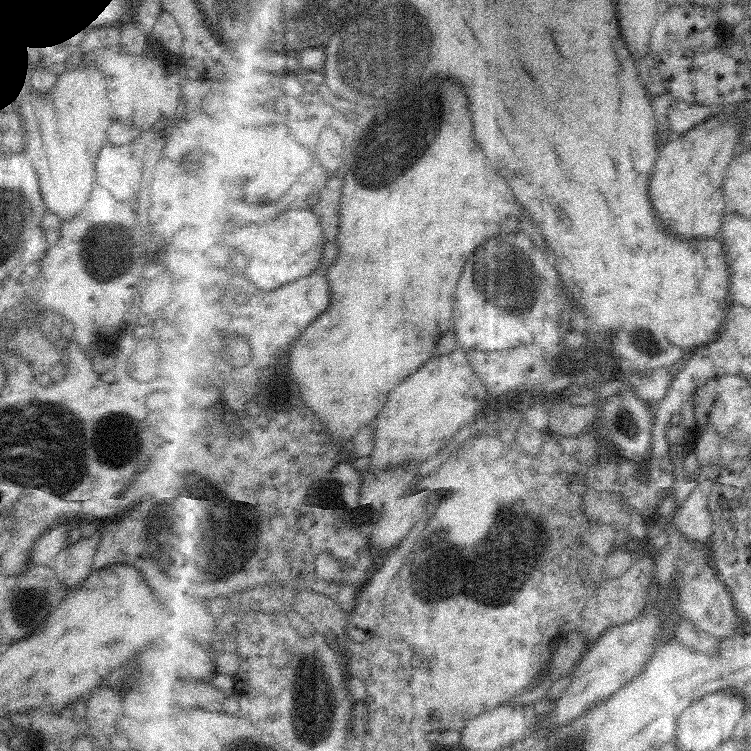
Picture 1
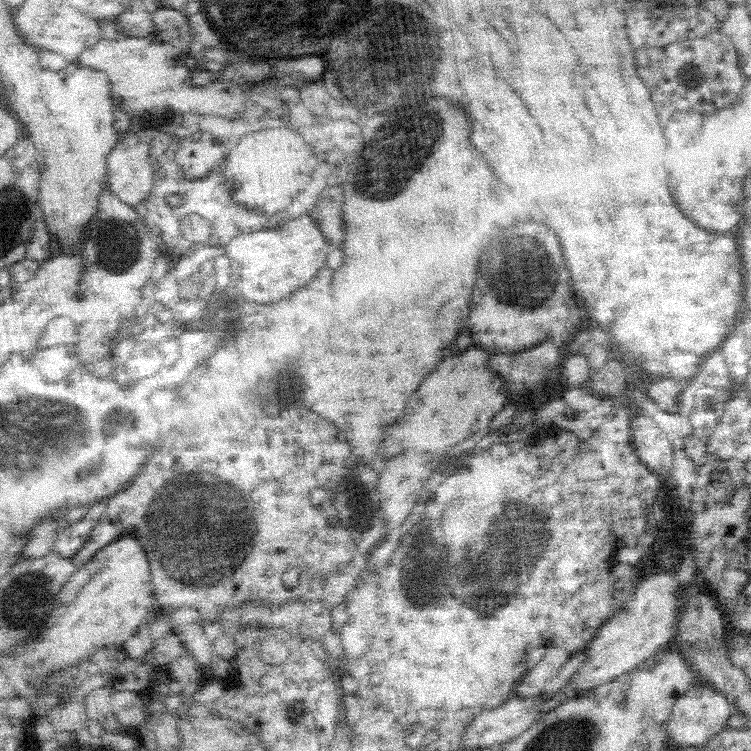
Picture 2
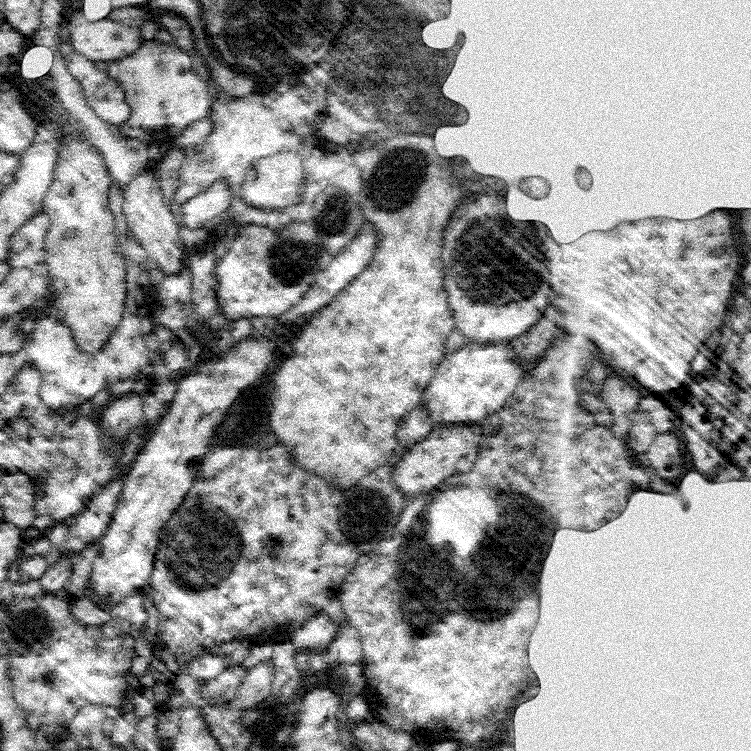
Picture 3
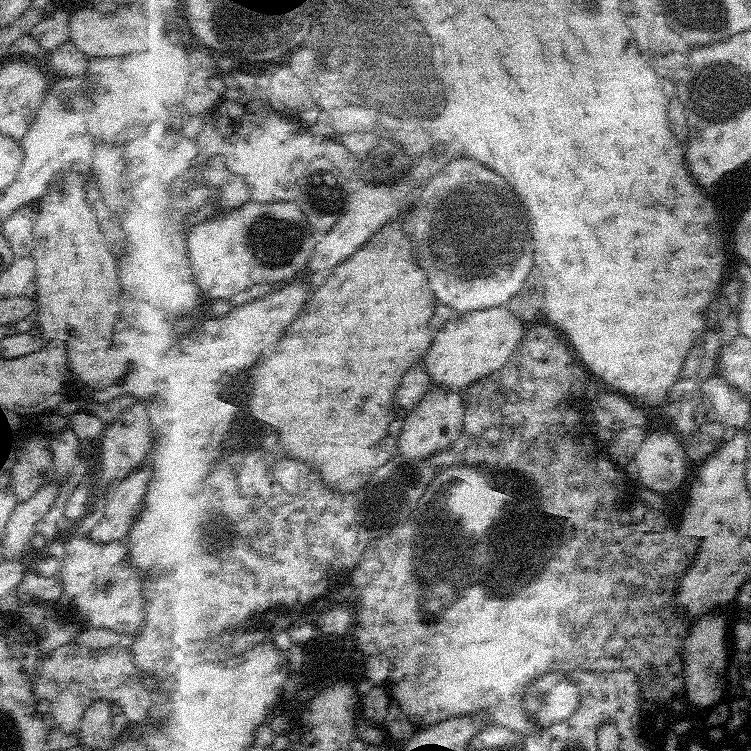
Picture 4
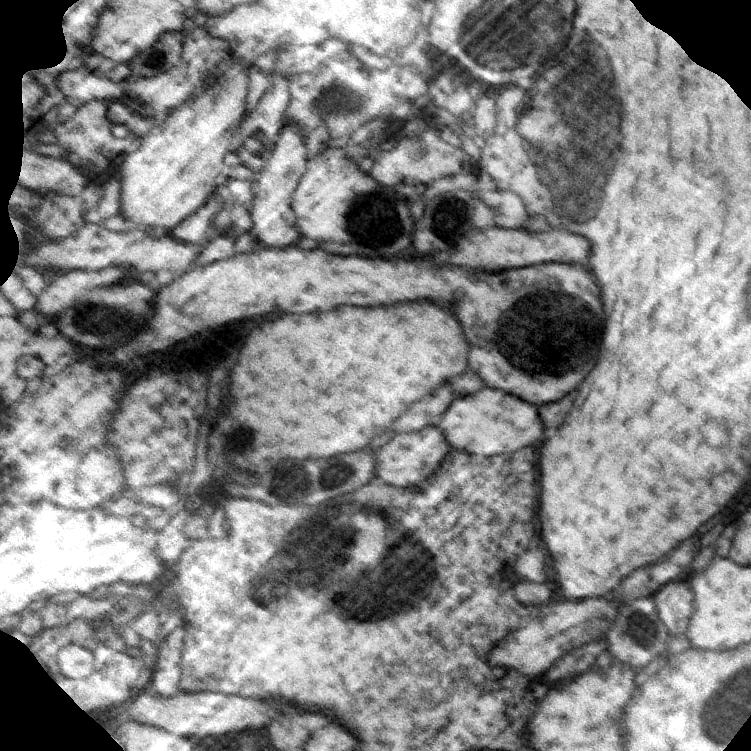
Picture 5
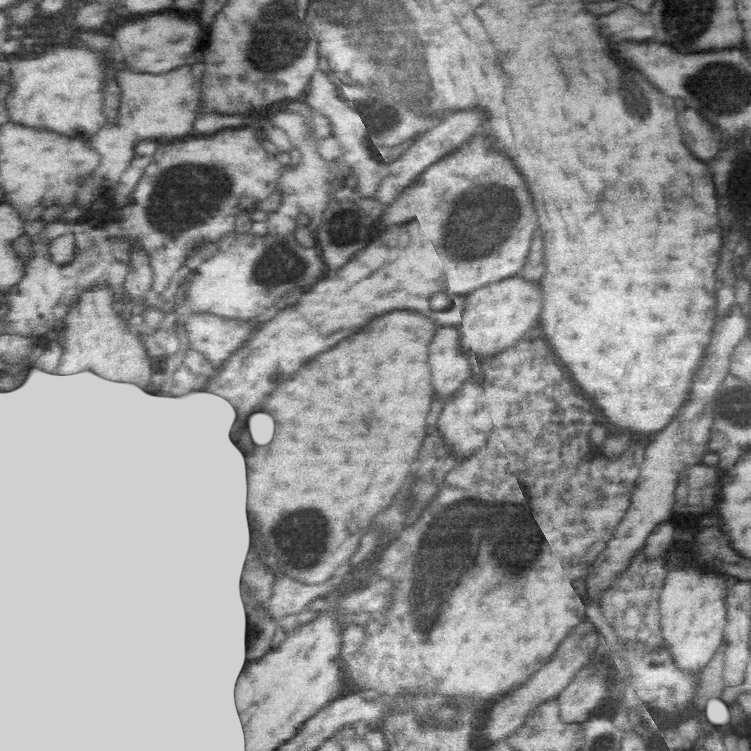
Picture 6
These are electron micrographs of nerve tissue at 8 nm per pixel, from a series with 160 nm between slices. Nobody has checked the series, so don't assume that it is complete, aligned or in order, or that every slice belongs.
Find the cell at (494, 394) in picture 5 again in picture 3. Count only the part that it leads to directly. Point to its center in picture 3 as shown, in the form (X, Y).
(473, 384)

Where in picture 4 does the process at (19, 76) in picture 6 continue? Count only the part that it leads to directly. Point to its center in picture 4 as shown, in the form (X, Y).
(6, 105)

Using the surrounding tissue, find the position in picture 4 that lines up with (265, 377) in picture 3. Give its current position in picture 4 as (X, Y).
(253, 355)

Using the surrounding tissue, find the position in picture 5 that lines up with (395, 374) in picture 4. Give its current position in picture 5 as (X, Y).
(394, 403)

